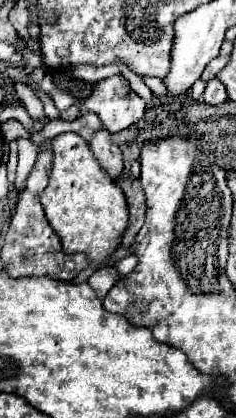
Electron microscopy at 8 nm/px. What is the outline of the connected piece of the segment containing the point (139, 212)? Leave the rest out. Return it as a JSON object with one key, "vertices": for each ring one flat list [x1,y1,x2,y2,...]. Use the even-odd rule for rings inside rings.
{"vertices":[[123,173,117,179,119,187,123,189,127,201,129,201,129,209,131,209,131,219,129,219,129,229,123,235,123,247,131,245,139,233,139,229,145,223,145,195,143,195,143,187,139,183,137,177,131,177,131,173]]}

